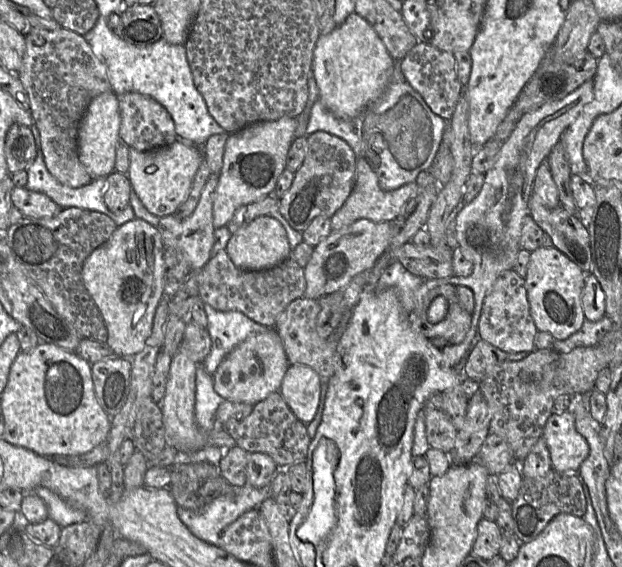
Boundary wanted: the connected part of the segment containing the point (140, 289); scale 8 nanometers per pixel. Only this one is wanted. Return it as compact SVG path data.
M134 218L120 226L111 237L96 248L85 260L82 269L83 281L97 305L108 332L107 344L115 355L132 358L139 353L152 333L158 304L164 297L164 251L158 229L140 218Z

